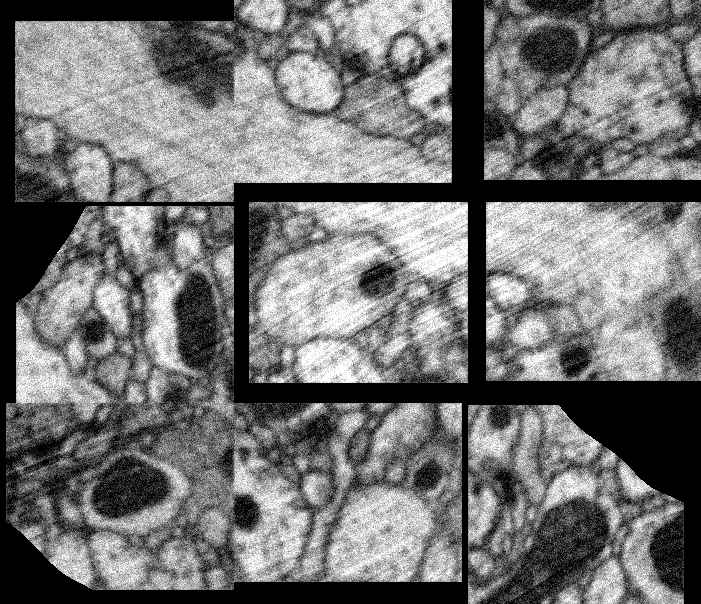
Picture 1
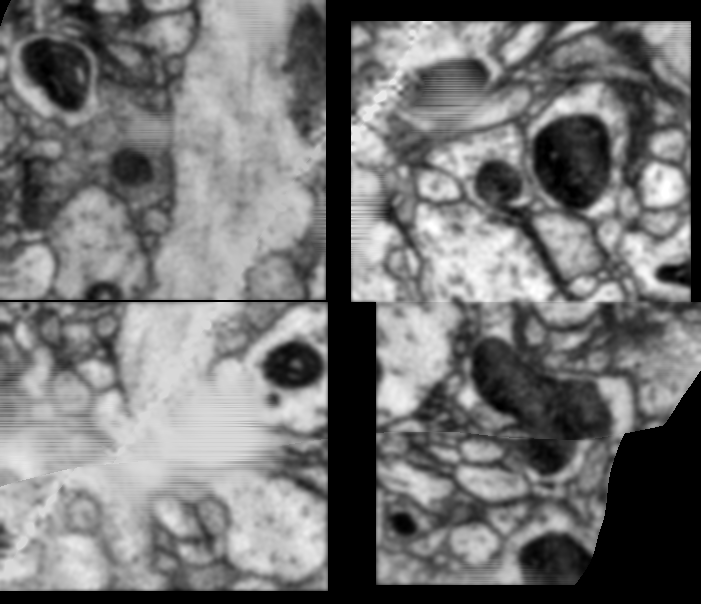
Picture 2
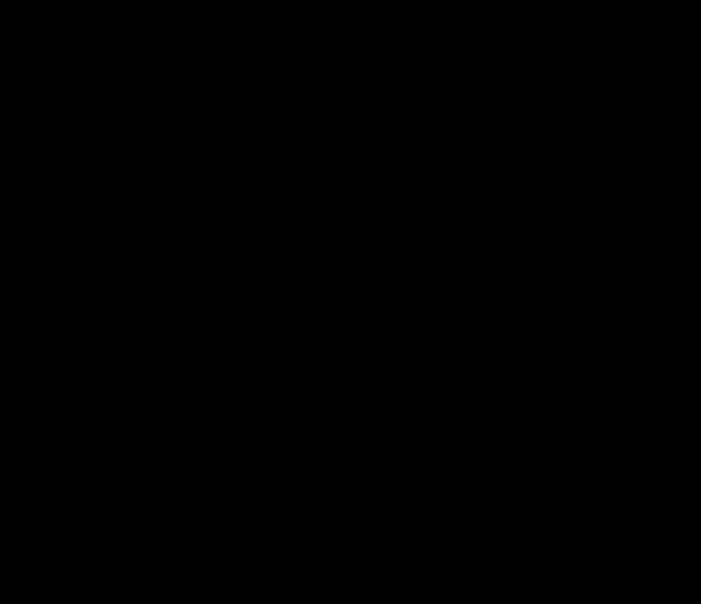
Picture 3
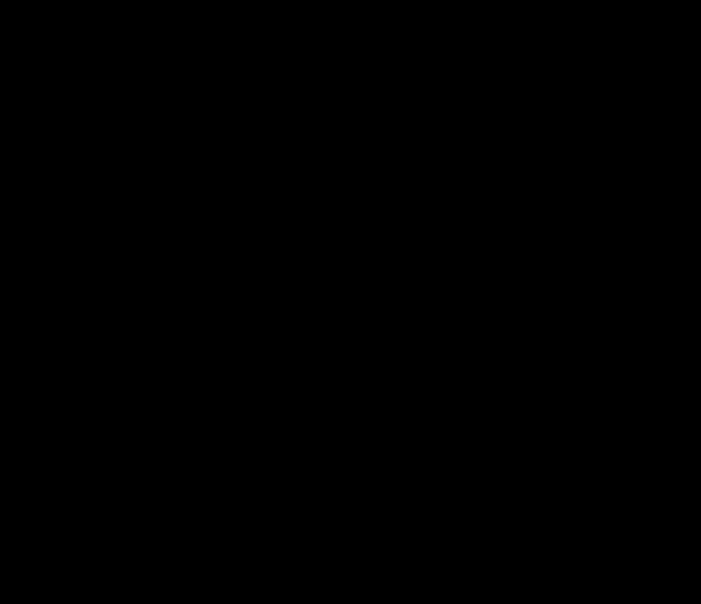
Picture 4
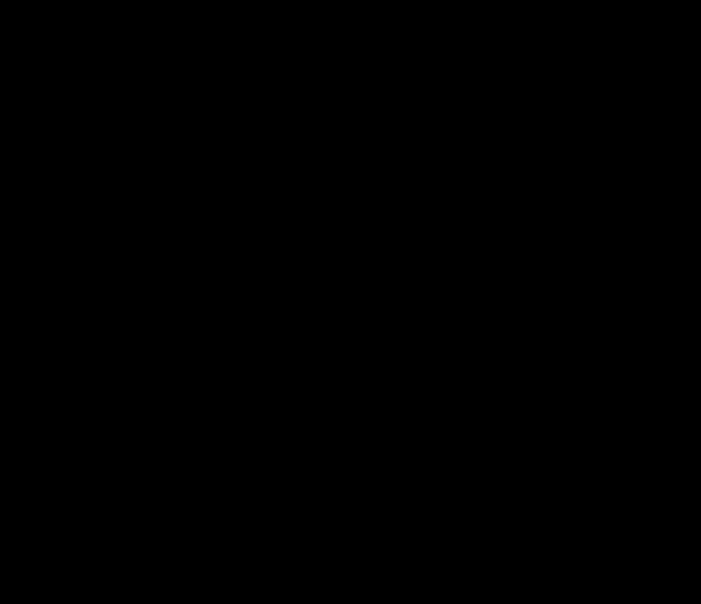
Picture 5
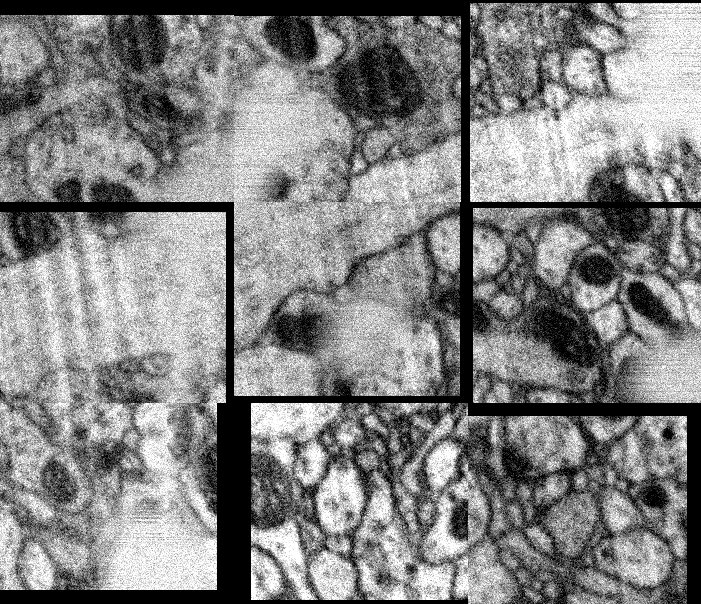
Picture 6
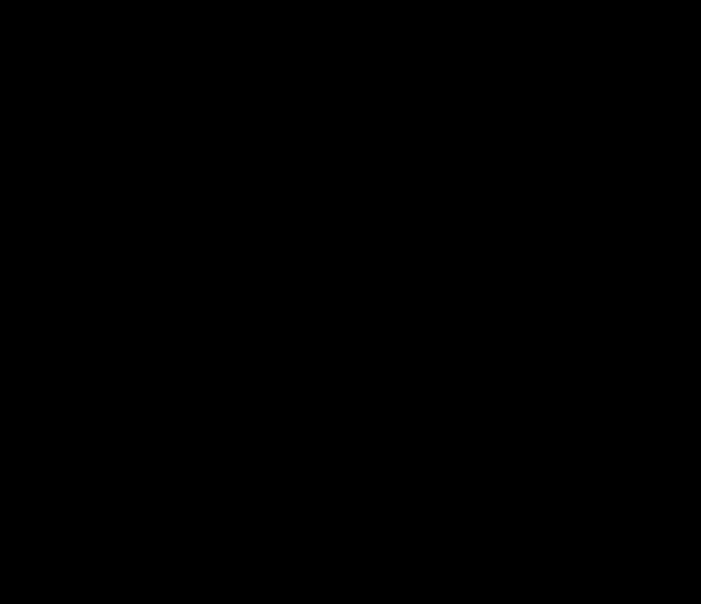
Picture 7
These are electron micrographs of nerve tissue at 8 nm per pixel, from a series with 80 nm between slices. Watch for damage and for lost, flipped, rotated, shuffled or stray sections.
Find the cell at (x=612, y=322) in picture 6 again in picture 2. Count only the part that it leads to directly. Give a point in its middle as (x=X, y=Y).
(x=434, y=185)

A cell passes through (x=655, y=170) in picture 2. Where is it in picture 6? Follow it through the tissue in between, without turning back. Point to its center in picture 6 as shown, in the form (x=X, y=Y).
(x=640, y=558)

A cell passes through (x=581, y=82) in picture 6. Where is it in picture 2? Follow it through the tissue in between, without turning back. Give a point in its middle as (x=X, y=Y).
(x=162, y=36)

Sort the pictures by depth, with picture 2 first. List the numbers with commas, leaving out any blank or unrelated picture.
2, 1, 6

